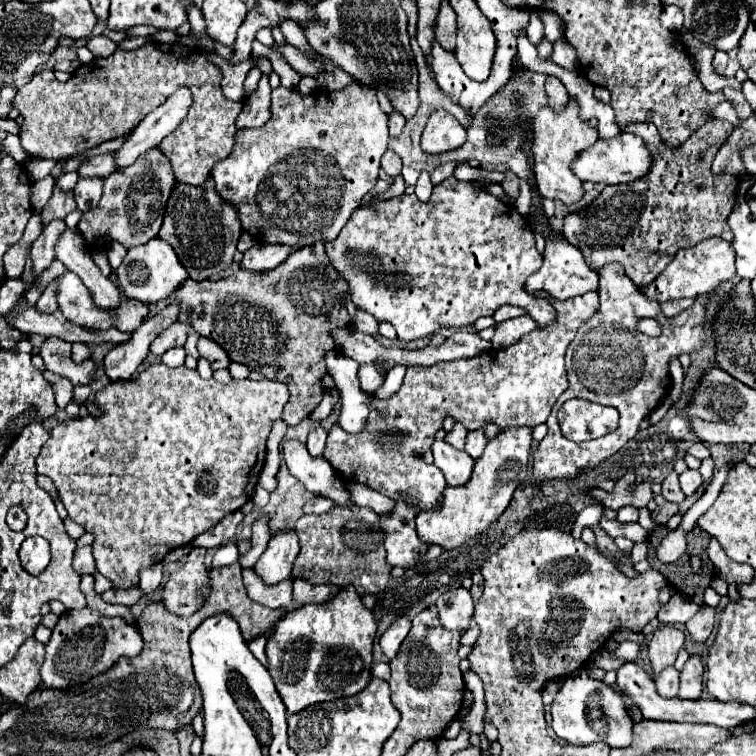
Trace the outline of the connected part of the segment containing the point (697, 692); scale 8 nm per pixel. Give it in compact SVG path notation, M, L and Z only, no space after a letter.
M691 654L691 658L685 662L681 670L681 688L679 698L695 700L701 696L703 690L703 658L701 654Z

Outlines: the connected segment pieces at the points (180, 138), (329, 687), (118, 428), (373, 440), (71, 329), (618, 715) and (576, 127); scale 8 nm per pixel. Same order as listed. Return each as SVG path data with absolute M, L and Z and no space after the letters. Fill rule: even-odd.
M179 42L173 44L145 44L137 50L131 52L123 52L123 50L115 50L111 56L107 58L97 58L97 66L83 66L79 72L81 74L73 74L67 82L59 82L53 74L53 70L41 70L37 72L31 82L27 82L23 88L19 88L17 96L13 98L13 108L17 108L23 116L23 126L21 126L21 146L29 152L29 154L39 154L41 158L51 158L51 160L63 160L75 154L81 154L101 142L119 138L123 134L127 134L133 126L137 126L153 108L157 108L159 104L165 102L165 98L169 94L173 94L173 90L177 86L189 86L193 92L193 106L189 108L187 120L183 126L179 126L171 136L167 136L167 140L163 140L159 144L159 148L171 158L173 164L173 172L175 172L175 180L177 182L185 182L185 184L203 184L205 178L209 176L211 168L227 158L233 150L235 144L235 120L243 108L243 102L233 102L229 98L225 98L223 90L221 90L221 70L211 64L205 56L199 54L197 48L189 48L183 46Z
M341 586L335 596L283 616L267 640L265 654L269 674L287 706L287 716L317 702L361 692L371 680L375 632L377 624L373 620L373 612L363 606L359 594L351 586ZM301 664L305 664L303 674Z
M153 364L147 370L143 370L137 378L131 380L117 380L105 386L95 394L95 404L101 408L101 416L83 416L83 418L71 418L63 420L51 430L49 440L41 448L41 454L37 456L37 472L45 474L53 480L53 484L59 490L61 502L65 504L69 518L81 524L87 532L95 536L93 542L93 558L97 570L111 580L113 588L133 588L139 586L139 572L147 566L153 566L165 558L167 552L173 548L185 546L193 542L201 532L213 528L225 514L239 510L247 500L251 500L253 490L257 486L263 462L265 462L265 442L273 428L273 422L281 418L283 408L289 400L289 390L285 384L275 380L239 380L233 384L219 384L217 380L203 380L197 370L189 370L187 366L169 368L165 364Z
M585 292L563 302L551 298L551 302L557 310L557 320L549 328L523 334L521 340L509 348L491 350L451 364L443 362L441 372L439 364L408 367L403 386L387 400L367 394L369 416L365 428L357 434L349 434L335 422L327 436L325 460L331 462L347 482L365 484L387 498L407 494L411 504L419 500L421 510L437 506L447 482L437 466L425 464L423 454L433 444L445 416L455 418L455 422L461 422L467 430L477 430L483 422L497 422L501 430L505 426L535 428L547 422L553 404L567 390L565 350L579 326L599 310L599 294Z
M25 306L25 310L21 312L21 316L15 316L15 308L5 316L7 322L25 332L25 334L41 334L41 336L57 336L61 340L67 342L113 342L113 344L121 344L131 340L131 332L119 332L117 328L109 328L109 330L87 330L83 326L71 324L59 310L53 314L39 314L33 306Z
M581 670L575 676L569 676L563 682L563 688L557 692L553 704L551 704L551 716L553 716L553 730L555 734L565 740L567 744L581 746L591 742L605 742L613 748L623 748L631 744L631 718L627 716L627 702L625 698L615 692L611 686L593 680L585 670Z
M571 98L563 110L553 110L551 106L541 106L539 114L533 120L533 172L535 172L535 182L537 190L543 198L553 198L561 200L565 204L571 204L583 196L583 186L581 182L573 176L571 172L571 162L573 158L589 148L597 140L597 128L589 124L589 120L579 118L579 102Z

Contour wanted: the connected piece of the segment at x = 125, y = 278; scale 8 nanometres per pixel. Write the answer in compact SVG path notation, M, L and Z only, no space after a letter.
M151 238L147 244L129 248L127 256L123 258L121 266L115 272L117 272L119 286L125 292L125 296L135 298L145 304L167 298L187 278L187 270L179 264L175 250L161 238Z

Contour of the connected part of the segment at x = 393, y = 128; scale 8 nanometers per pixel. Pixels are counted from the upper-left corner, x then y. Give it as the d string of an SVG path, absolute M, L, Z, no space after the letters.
M393 110L393 112L389 114L389 132L391 132L391 136L399 136L401 130L403 130L403 124L405 124L403 116L399 116L399 112Z

